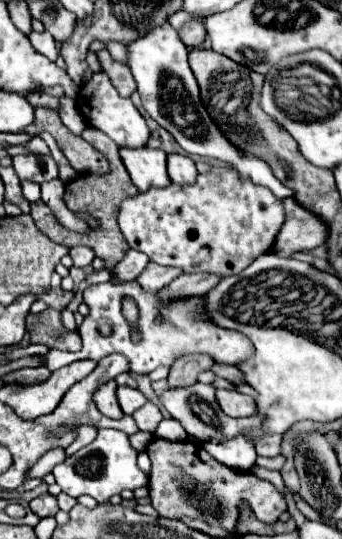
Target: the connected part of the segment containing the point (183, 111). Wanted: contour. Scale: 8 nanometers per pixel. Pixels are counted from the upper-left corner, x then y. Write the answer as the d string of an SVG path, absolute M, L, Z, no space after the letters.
M165 24L163 28L153 28L147 36L135 40L135 44L129 44L127 50L129 50L129 68L137 82L137 92L141 94L143 108L159 126L171 132L171 136L187 154L217 158L229 168L237 170L241 180L253 180L255 184L267 186L277 198L293 196L293 192L275 178L265 160L253 154L245 154L233 142L229 142L225 134L219 130L219 126L213 122L213 118L207 114L199 96L197 80L187 64L189 50L177 38L177 32L173 30L171 24Z

